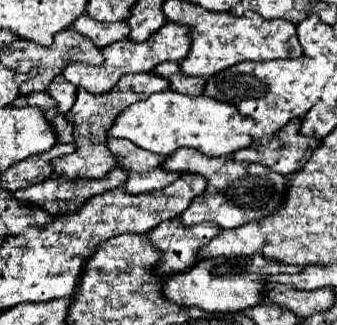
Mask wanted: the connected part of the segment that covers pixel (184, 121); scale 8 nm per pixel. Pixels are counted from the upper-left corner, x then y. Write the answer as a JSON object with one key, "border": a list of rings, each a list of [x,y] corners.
{"border":[[[173,90],[151,94],[147,100],[131,104],[109,130],[111,138],[127,138],[139,148],[145,148],[155,154],[169,156],[175,150],[183,148],[177,144],[207,144],[207,146],[185,146],[195,148],[207,156],[229,156],[237,150],[249,148],[253,120],[243,116],[237,106],[219,102],[209,96],[185,96]]]}

